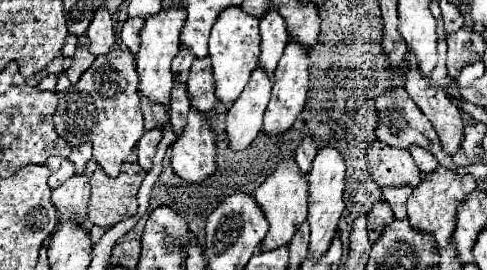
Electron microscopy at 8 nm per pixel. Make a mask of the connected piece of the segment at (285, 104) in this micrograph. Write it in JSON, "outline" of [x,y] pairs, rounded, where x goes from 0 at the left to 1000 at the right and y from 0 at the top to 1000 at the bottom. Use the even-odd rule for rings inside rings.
{"outline":[[[595,144],[579,219],[571,226],[571,248],[563,263],[563,322],[559,322],[559,367],[550,381],[546,426],[542,426],[542,485],[563,500],[595,478],[604,463],[604,441],[624,404],[628,344],[632,344],[632,248],[637,248],[637,204],[620,159],[608,144]]]}

